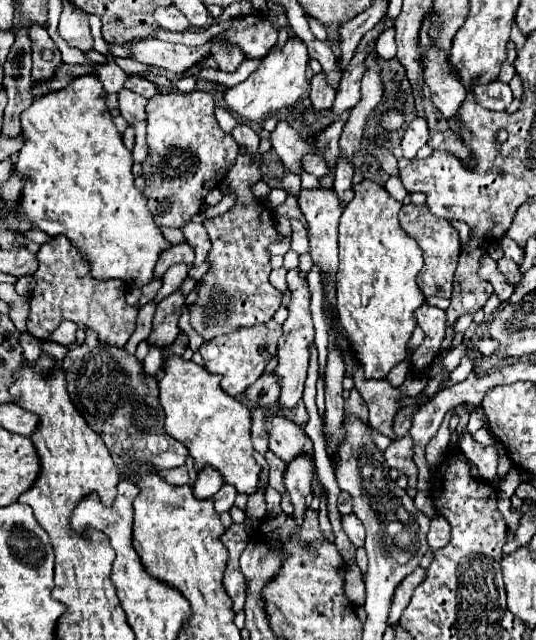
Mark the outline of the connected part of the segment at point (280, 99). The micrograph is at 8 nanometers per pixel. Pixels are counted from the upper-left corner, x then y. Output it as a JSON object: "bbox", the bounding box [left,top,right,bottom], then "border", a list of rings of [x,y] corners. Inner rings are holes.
{"bbox":[224,35,310,121],"border":[[[296,35],[290,37],[284,43],[284,47],[270,49],[270,53],[262,59],[258,69],[246,81],[226,91],[224,99],[228,109],[234,111],[240,119],[264,121],[266,115],[272,115],[286,105],[294,105],[298,99],[304,99],[308,95],[308,79],[306,79],[308,61],[310,55],[306,51],[306,45]]]}

